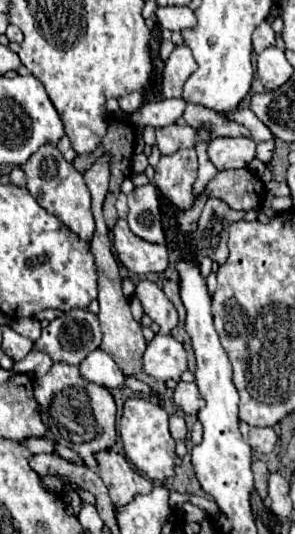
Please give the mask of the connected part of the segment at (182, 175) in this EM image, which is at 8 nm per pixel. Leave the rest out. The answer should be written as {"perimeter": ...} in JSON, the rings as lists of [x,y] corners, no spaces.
{"perimeter":[[[194,148],[160,156],[160,162],[154,168],[154,182],[160,194],[182,210],[192,208],[192,184],[196,180],[196,168],[198,162]]]}

